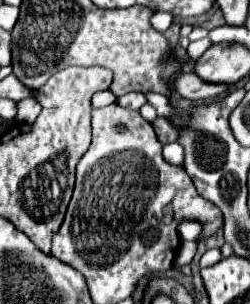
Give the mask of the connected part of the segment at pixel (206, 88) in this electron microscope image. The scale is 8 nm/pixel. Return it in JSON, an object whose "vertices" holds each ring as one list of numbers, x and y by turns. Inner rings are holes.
{"vertices":[[182,73,176,77,176,91,186,97,186,99,208,99,208,97,218,97,222,93,226,93,228,89,232,89,234,85,222,85,222,83,204,83,198,75,188,75]]}

